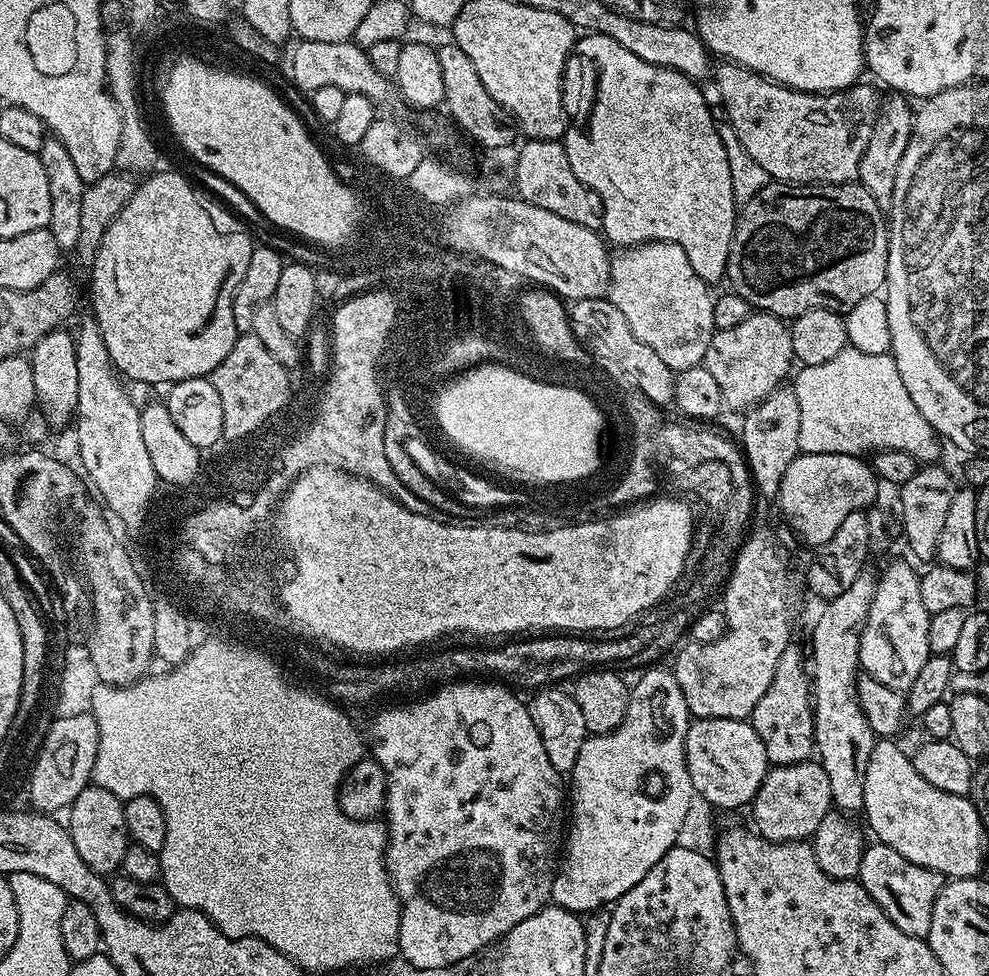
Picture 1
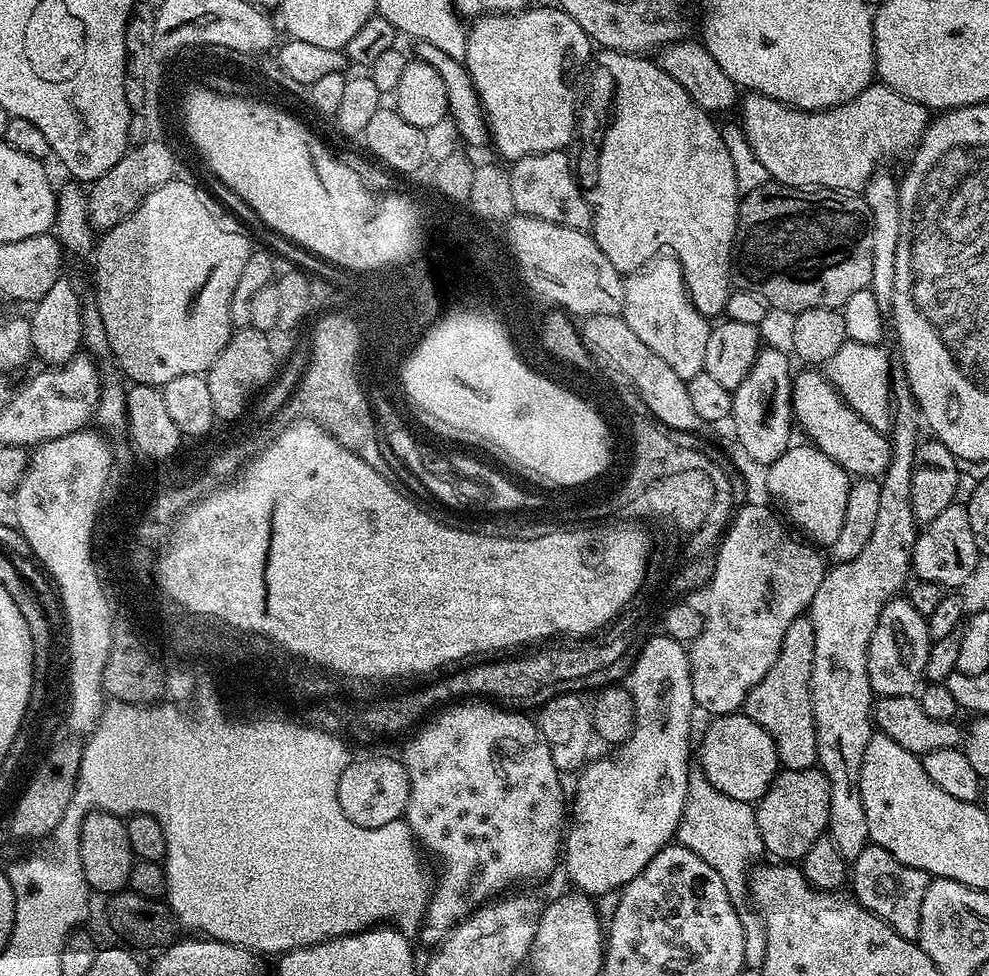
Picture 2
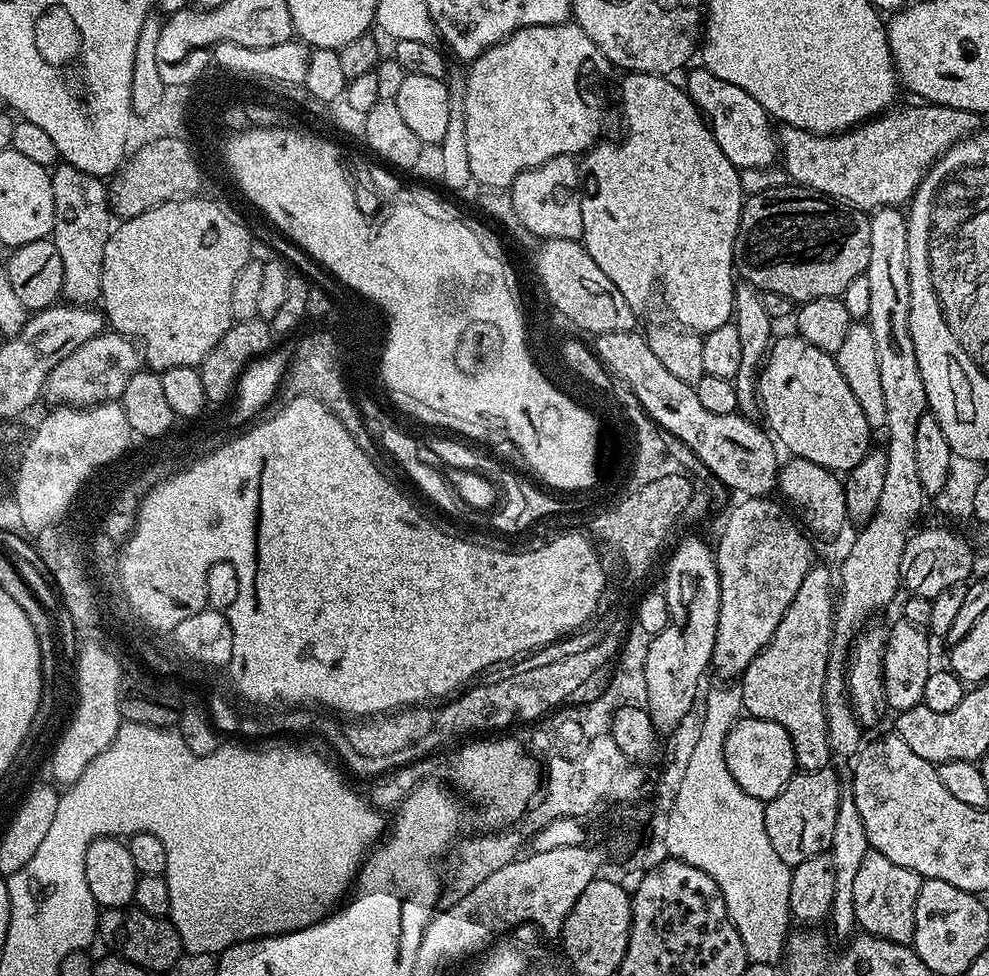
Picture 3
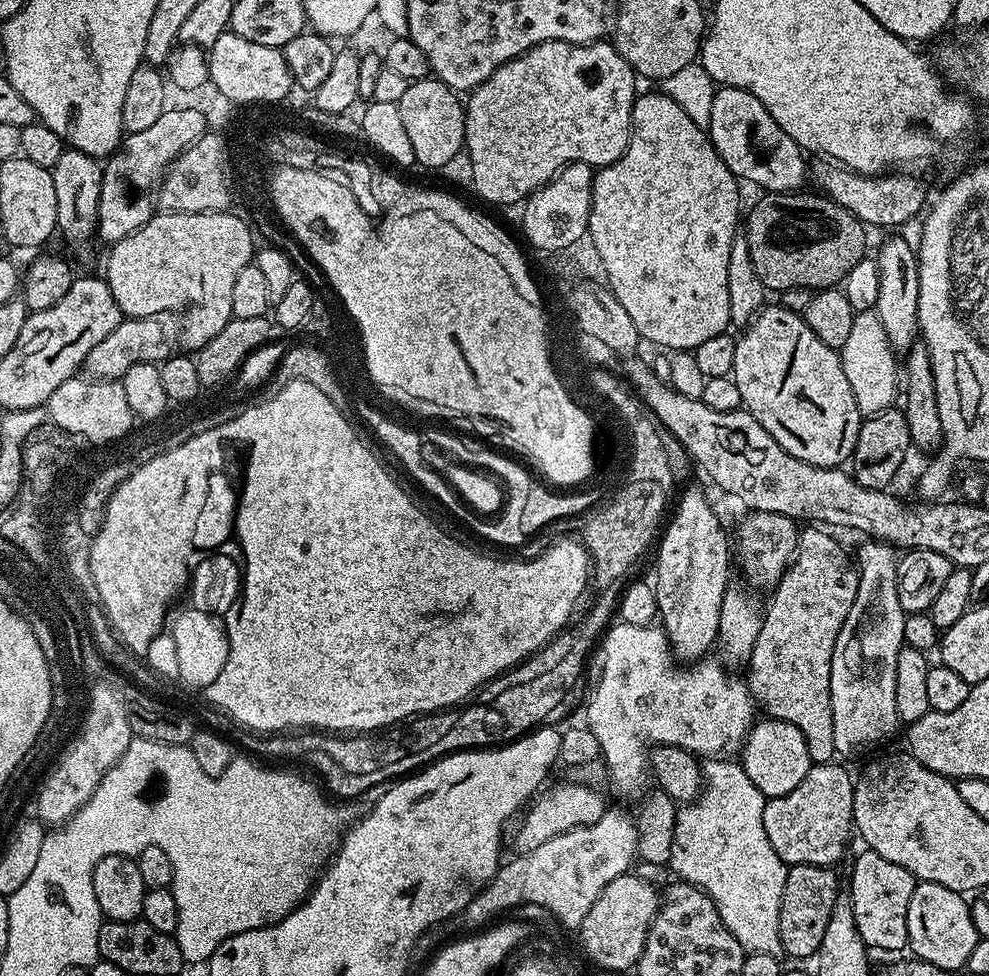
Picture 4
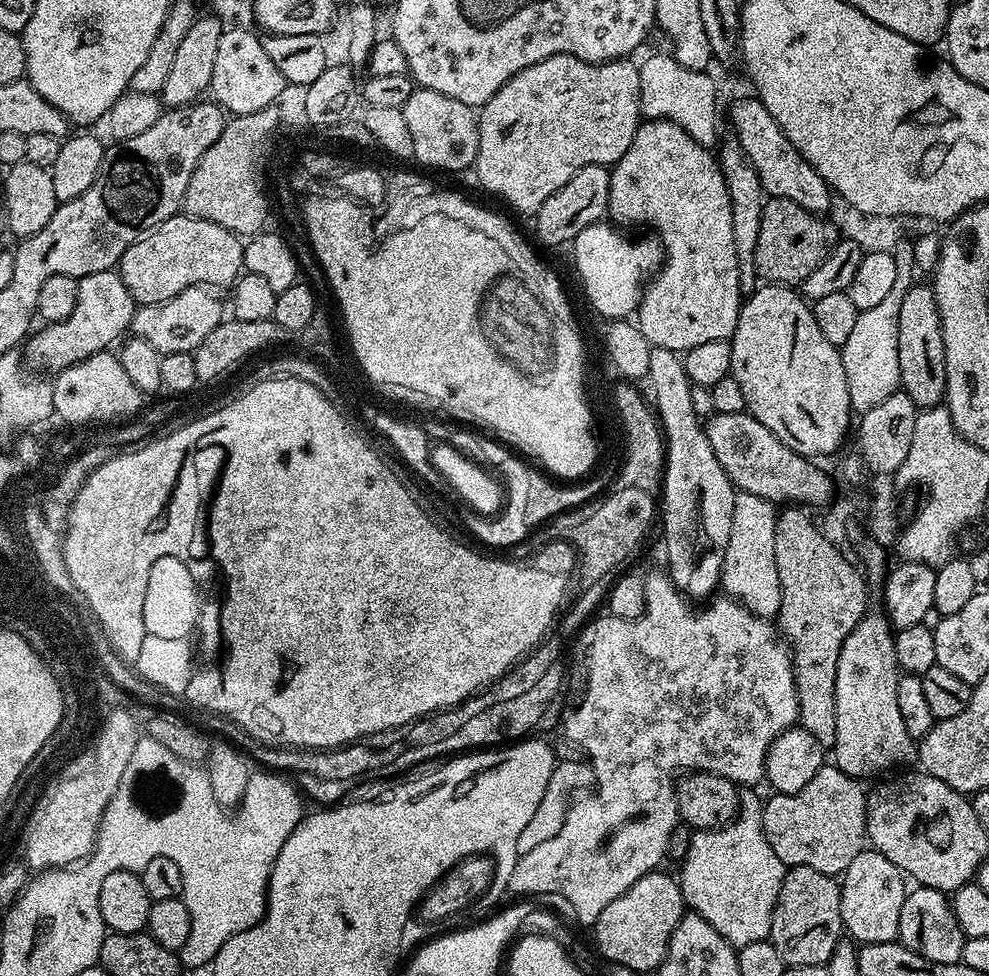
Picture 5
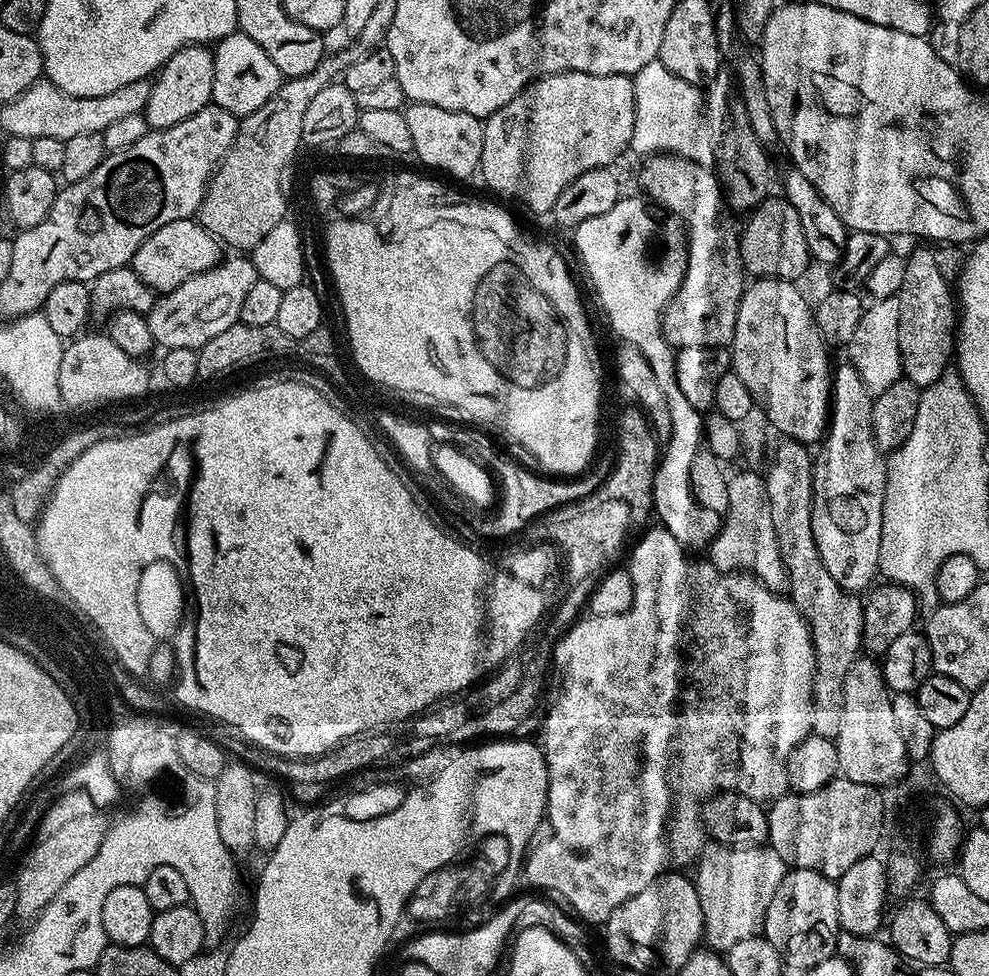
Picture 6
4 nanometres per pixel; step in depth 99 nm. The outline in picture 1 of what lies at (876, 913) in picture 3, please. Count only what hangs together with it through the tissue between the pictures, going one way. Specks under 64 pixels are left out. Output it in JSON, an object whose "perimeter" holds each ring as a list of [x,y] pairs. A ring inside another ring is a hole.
{"perimeter":[[[872,842],[865,847],[862,854],[862,866],[858,879],[860,885],[870,894],[870,898],[874,898],[874,902],[878,902],[878,906],[890,918],[890,922],[894,922],[894,926],[898,926],[898,930],[906,930],[906,934],[911,936],[927,937],[930,930],[930,914],[934,912],[934,902],[946,882],[945,877],[926,866],[918,866],[914,862],[902,858],[902,854],[898,854],[898,850],[894,850],[890,846]]]}

